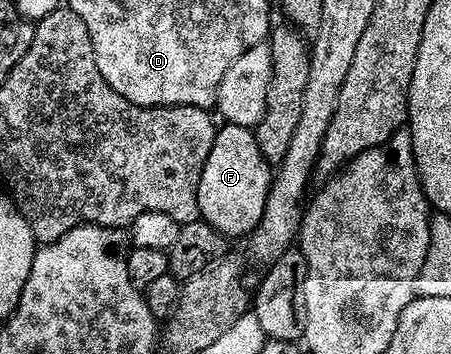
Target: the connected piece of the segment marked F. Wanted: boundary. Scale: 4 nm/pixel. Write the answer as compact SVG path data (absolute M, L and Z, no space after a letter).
M222 124L215 135L215 143L211 143L211 155L207 155L207 163L203 163L203 171L199 175L195 202L200 220L207 222L211 228L226 239L244 238L252 234L261 221L265 204L269 198L269 186L273 183L273 173L269 161L259 151L257 134L253 129L242 125Z

